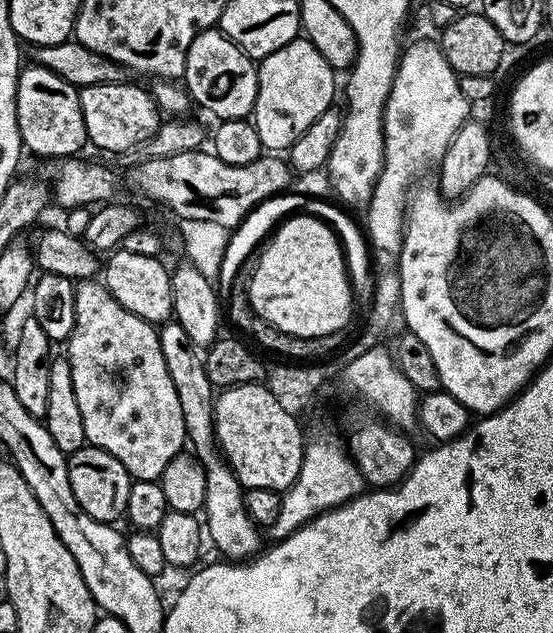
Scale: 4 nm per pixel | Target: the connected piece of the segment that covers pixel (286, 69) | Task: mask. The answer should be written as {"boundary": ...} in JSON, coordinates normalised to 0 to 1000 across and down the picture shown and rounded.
{"boundary":[[[552,60],[521,66],[521,73],[506,73],[506,79],[470,96],[456,194],[463,212],[470,212],[476,235],[495,243],[523,237],[535,218],[542,218],[542,212],[550,212],[550,205],[557,205],[557,199],[579,186],[579,180],[599,175],[604,120],[606,109],[586,98],[579,79],[571,79],[571,73]]]}

